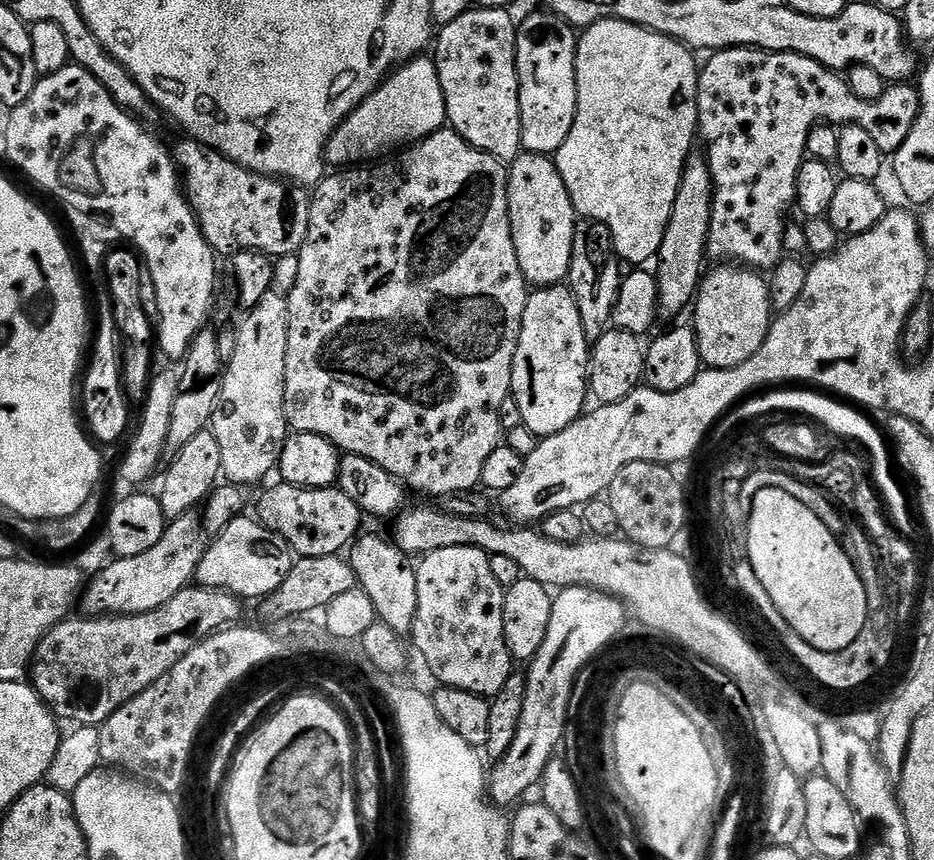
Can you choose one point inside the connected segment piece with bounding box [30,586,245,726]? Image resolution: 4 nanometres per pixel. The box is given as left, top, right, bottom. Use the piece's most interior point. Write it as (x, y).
(86, 667)

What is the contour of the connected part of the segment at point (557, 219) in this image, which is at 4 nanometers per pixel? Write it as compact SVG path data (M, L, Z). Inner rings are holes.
M524 152L508 168L508 213L518 254L518 266L532 286L556 286L567 281L578 223L576 207L555 163L536 152Z

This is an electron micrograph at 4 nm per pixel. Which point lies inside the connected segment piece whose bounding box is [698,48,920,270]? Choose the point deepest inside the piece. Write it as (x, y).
(756, 109)

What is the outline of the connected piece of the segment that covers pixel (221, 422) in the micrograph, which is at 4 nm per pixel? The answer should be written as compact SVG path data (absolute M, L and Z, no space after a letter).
M271 290L246 312L240 328L235 329L234 358L226 365L220 380L218 402L210 431L222 449L223 479L227 483L247 487L263 476L277 471L282 446L290 429L284 413L286 382L286 342L288 341L288 298L283 291Z

